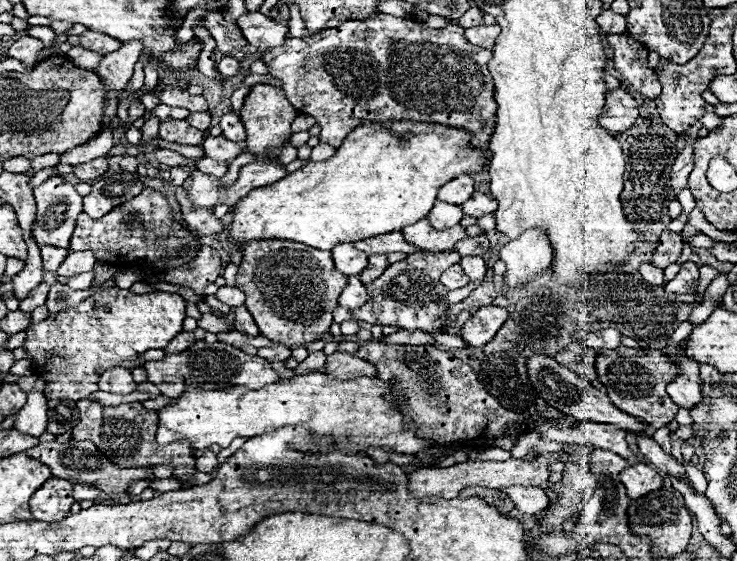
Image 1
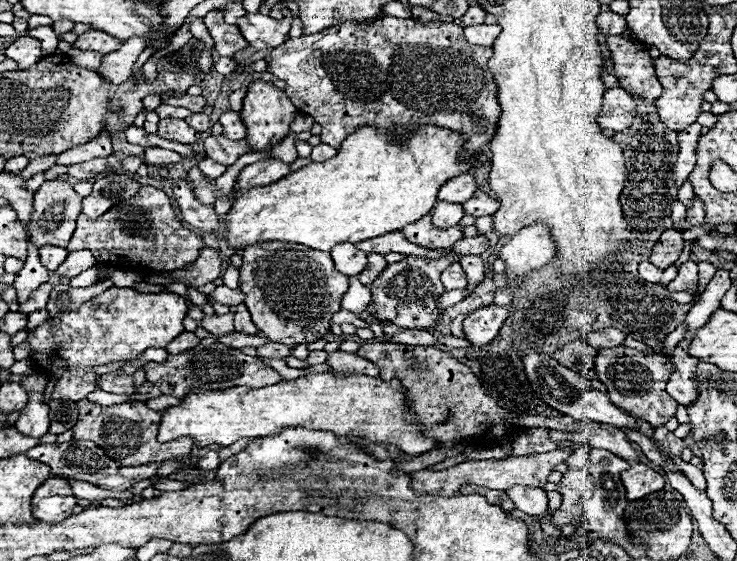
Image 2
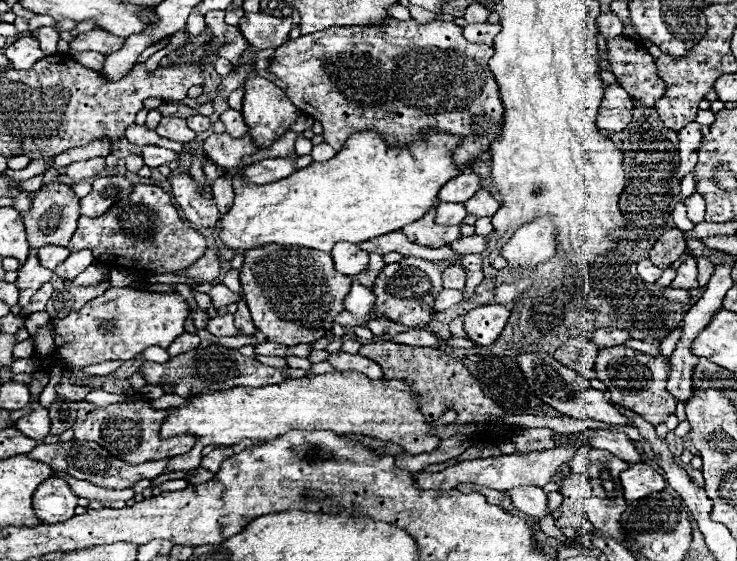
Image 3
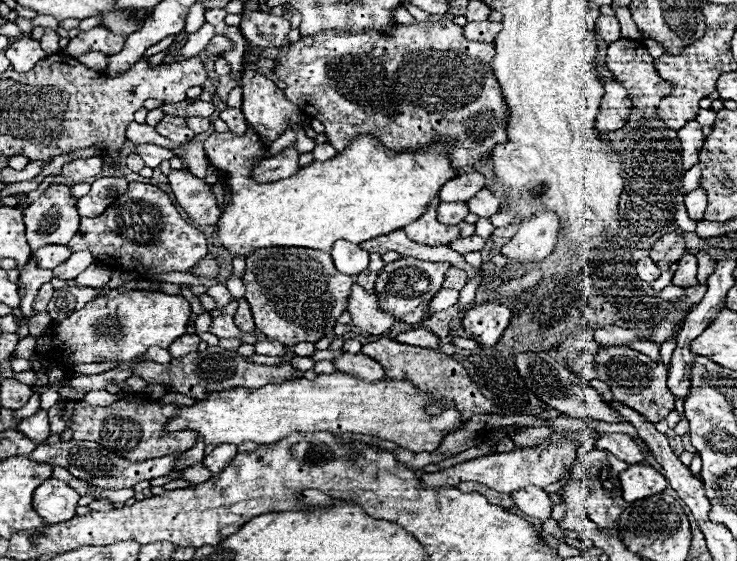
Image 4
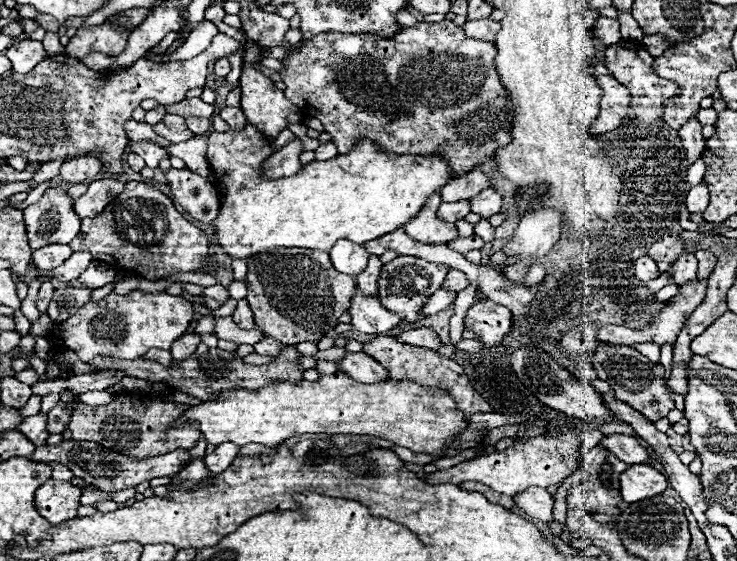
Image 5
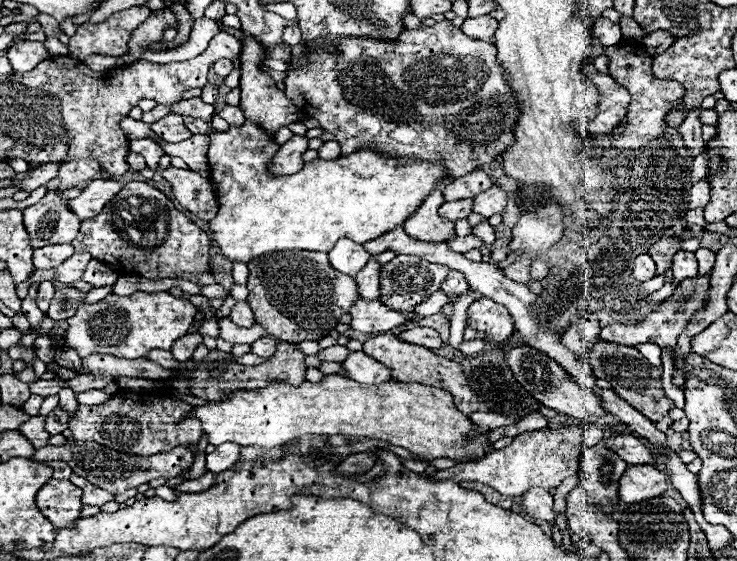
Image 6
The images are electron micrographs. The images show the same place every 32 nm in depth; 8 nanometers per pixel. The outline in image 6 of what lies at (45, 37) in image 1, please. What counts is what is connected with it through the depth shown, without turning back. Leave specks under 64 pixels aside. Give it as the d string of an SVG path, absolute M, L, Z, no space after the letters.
M46 36L44 46L46 46L48 54L52 54L52 56L58 56L58 54L68 54L68 48L66 48L64 44L60 44L56 36Z

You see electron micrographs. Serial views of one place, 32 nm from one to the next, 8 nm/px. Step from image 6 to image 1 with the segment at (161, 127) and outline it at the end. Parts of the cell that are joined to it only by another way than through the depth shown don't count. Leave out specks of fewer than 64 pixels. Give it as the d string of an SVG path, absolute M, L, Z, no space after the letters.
M168 120L160 124L158 136L178 146L198 146L204 138L204 132L186 124L186 120Z

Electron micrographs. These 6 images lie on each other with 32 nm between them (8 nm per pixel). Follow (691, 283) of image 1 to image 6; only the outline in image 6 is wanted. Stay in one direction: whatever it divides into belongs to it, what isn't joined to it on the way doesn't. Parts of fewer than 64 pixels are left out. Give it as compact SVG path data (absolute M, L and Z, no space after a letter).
M678 252L676 258L672 260L672 272L674 272L674 282L680 284L686 278L696 278L698 262L694 258L694 252Z

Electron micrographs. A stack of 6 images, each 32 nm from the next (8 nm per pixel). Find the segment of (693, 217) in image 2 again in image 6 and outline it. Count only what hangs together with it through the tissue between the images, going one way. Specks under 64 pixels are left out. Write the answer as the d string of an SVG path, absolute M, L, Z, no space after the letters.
M700 180L692 186L690 196L688 196L688 208L696 210L696 208L706 208L706 204L710 202L710 188L706 180Z

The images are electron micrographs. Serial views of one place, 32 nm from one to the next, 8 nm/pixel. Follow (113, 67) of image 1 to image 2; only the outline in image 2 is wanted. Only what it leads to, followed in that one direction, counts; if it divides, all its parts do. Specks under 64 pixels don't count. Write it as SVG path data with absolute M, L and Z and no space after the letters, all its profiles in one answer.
M130 38L124 42L124 46L114 52L114 54L106 54L102 58L102 66L96 70L108 84L124 84L130 76L132 76L132 66L136 62L136 58L140 56L140 52L146 48L146 44L142 42L142 38Z

